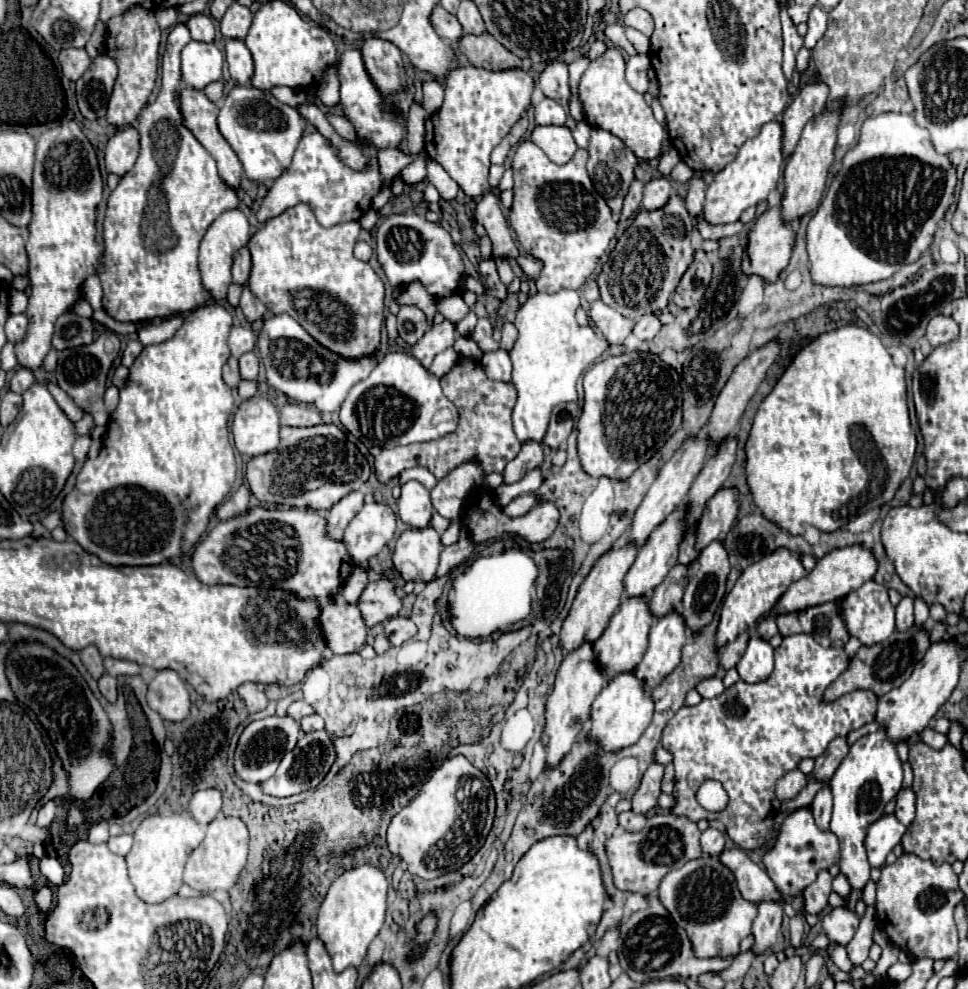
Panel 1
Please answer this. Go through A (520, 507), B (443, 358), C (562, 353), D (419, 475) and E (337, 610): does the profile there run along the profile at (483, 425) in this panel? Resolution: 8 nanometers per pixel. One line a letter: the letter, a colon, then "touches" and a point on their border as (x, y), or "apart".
A: apart
B: touches (450, 369)
C: touches (512, 411)
D: touches (421, 467)
E: apart

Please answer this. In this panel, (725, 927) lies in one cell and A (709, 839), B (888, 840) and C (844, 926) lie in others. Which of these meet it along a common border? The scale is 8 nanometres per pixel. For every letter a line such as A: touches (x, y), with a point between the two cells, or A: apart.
A: touches (711, 855)
B: apart
C: apart

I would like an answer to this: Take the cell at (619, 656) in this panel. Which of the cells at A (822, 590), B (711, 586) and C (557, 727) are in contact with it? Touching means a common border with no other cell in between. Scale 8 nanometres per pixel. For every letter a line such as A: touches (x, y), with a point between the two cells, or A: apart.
A: apart
B: apart
C: touches (599, 662)

